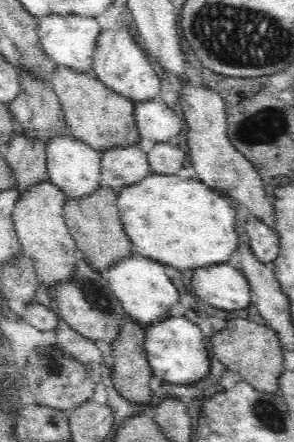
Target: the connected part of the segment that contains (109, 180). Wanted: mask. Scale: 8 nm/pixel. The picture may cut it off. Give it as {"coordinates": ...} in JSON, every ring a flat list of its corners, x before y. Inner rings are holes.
{"coordinates":[[140,141,131,145,113,145,101,151,100,183,121,193,125,185,145,179,151,172,148,153]]}

